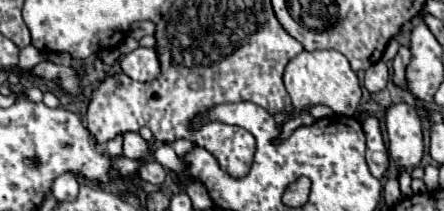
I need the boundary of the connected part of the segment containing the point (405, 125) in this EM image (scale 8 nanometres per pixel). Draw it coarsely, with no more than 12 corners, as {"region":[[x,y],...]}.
{"region":[[407,103],[389,107],[391,159],[419,167],[423,123]]}

